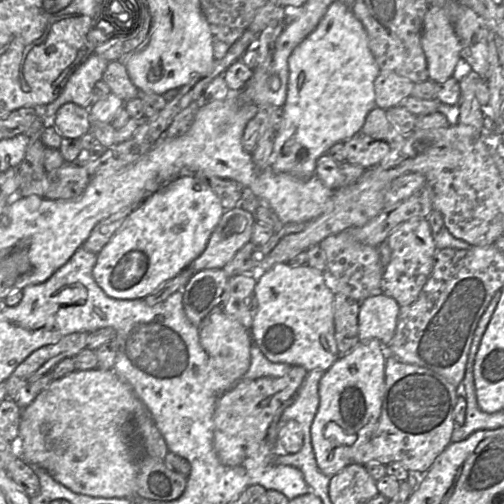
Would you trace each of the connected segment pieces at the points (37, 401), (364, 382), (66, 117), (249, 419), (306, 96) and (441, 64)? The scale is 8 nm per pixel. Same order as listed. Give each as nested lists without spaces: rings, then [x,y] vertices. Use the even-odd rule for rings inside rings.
[[[75,370],[53,380],[22,409],[17,442],[17,456],[29,465],[39,465],[58,483],[72,492],[91,497],[127,499],[137,494],[136,478],[143,453],[164,460],[169,451],[164,437],[150,418],[137,414],[143,402],[134,389],[112,370]],[[136,420],[139,437],[131,437],[129,424]]]
[[[378,339],[359,342],[320,380],[320,403],[311,425],[311,440],[318,467],[329,477],[353,463],[357,450],[377,426],[385,392],[386,356],[386,348]]]
[[[72,102],[60,107],[48,123],[52,123],[62,137],[71,139],[82,137],[92,126],[89,109]]]
[[[293,365],[280,377],[240,380],[220,397],[214,413],[214,448],[223,465],[239,466],[247,456],[248,447],[266,439],[269,427],[281,415],[285,402],[298,394],[306,374],[303,366]]]
[[[341,1],[331,3],[317,27],[292,51],[288,59],[289,79],[283,108],[283,123],[276,136],[271,157],[275,172],[289,173],[301,179],[316,176],[320,156],[337,143],[351,139],[364,125],[369,112],[376,107],[374,81],[380,71],[369,48],[363,24]]]
[[[429,6],[424,16],[421,46],[429,79],[441,83],[453,76],[460,60],[461,45],[444,9]]]

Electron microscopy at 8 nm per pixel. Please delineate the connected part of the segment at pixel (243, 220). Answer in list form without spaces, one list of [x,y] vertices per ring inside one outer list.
[[[241,207],[224,212],[205,250],[187,267],[193,273],[222,269],[251,240],[255,216]]]

